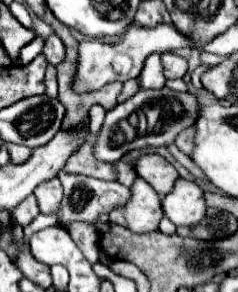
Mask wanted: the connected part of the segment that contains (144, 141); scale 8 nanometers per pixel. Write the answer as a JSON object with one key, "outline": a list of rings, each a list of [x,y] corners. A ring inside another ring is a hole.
{"outline":[[[138,90],[128,102],[118,104],[116,108],[106,112],[104,124],[94,138],[94,158],[98,162],[116,162],[126,152],[136,148],[156,148],[174,142],[176,134],[184,128],[190,128],[196,120],[196,102],[198,98],[190,92],[174,92],[166,90]]]}

